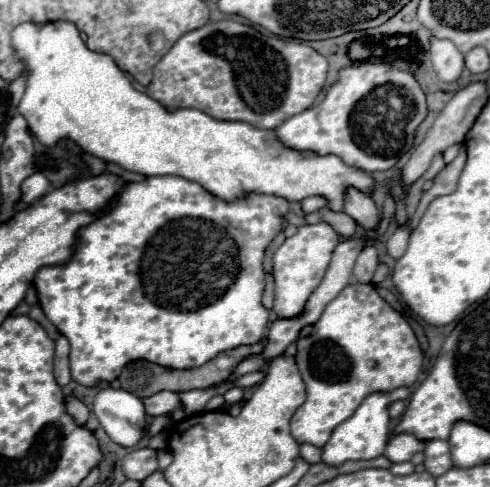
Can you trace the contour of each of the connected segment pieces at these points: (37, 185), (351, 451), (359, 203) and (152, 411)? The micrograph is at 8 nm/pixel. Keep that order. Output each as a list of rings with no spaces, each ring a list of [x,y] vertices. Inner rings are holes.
[[[36,171],[34,175],[30,175],[24,183],[22,183],[22,201],[24,203],[32,203],[36,199],[40,199],[50,187],[50,181],[46,179],[46,175],[42,171]]]
[[[398,387],[394,391],[378,391],[378,393],[370,393],[360,407],[354,411],[354,415],[350,419],[346,419],[344,423],[340,423],[332,437],[328,439],[328,443],[324,445],[322,451],[322,461],[328,465],[342,465],[344,461],[354,461],[354,459],[374,459],[380,457],[384,453],[384,447],[388,443],[388,425],[390,425],[390,417],[388,417],[388,405],[392,401],[405,400],[410,395],[410,391],[406,387]]]
[[[348,187],[344,193],[344,211],[362,227],[376,229],[380,215],[368,193],[362,193],[354,187]]]
[[[160,391],[156,395],[150,395],[148,399],[142,399],[148,415],[172,415],[172,411],[180,405],[180,397],[172,391]]]

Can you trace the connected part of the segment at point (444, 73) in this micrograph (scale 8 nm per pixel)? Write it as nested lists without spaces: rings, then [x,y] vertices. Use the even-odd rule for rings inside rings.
[[[432,39],[430,43],[430,55],[432,65],[440,81],[452,83],[462,75],[464,69],[464,55],[454,47],[452,41],[444,39]]]

